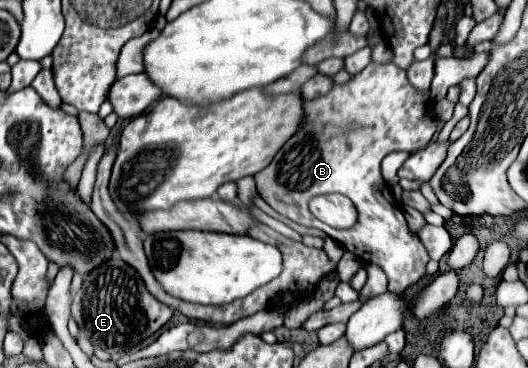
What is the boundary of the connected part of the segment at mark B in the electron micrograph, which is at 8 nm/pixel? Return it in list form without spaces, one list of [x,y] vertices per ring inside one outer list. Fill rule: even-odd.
[[[376,62],[368,64],[366,70],[352,76],[348,82],[334,84],[326,96],[304,102],[304,116],[302,116],[298,130],[278,150],[270,166],[266,166],[262,172],[254,176],[258,194],[282,216],[288,216],[290,220],[298,224],[312,226],[312,228],[326,232],[332,240],[342,244],[346,250],[360,256],[360,260],[380,266],[388,276],[388,292],[398,292],[398,294],[404,292],[408,286],[412,286],[424,276],[424,266],[428,262],[428,256],[418,236],[412,236],[408,232],[404,212],[398,210],[396,200],[388,194],[390,188],[382,178],[380,162],[390,152],[396,152],[396,150],[416,152],[420,150],[420,146],[430,144],[436,132],[436,122],[426,118],[426,112],[430,110],[430,106],[432,102],[428,98],[428,92],[422,94],[414,90],[406,78],[406,72],[402,72],[394,64],[376,64]],[[330,192],[340,192],[354,202],[358,210],[358,222],[354,224],[354,228],[350,230],[328,228],[324,226],[324,222],[314,218],[312,212],[308,210],[308,202],[314,196],[330,194]]]

